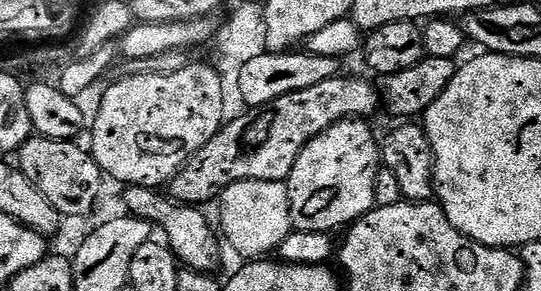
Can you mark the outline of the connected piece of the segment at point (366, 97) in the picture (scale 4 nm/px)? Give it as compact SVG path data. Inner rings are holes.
M337 75L314 87L282 95L269 105L249 108L248 113L229 120L172 178L173 202L204 207L207 201L215 202L226 187L239 181L287 182L298 155L326 127L349 119L368 119L375 109L381 108L377 86L360 77Z

